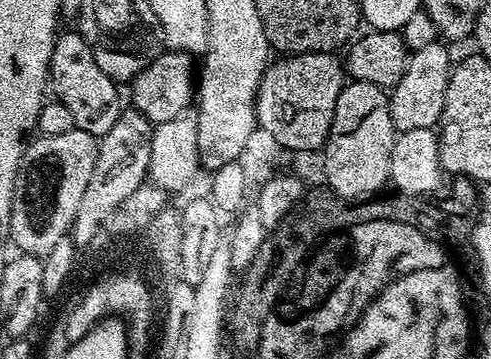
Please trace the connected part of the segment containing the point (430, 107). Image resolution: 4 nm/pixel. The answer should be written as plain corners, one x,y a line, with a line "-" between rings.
437,40
426,44
426,48
418,48
408,55
406,72
402,72
402,80
391,87
388,103
390,116
394,120
397,131
414,128
433,129
441,121
443,106
446,104
447,82
450,80
454,58
448,55
443,41

